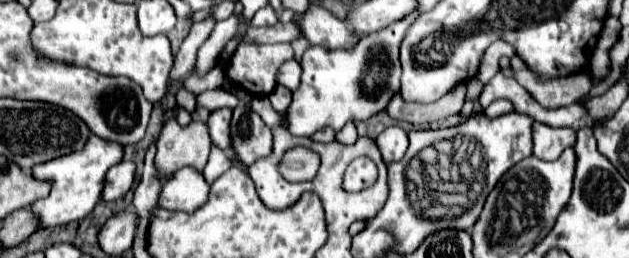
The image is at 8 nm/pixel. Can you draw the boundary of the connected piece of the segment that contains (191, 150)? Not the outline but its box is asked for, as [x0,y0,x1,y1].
[155,121,211,179]

